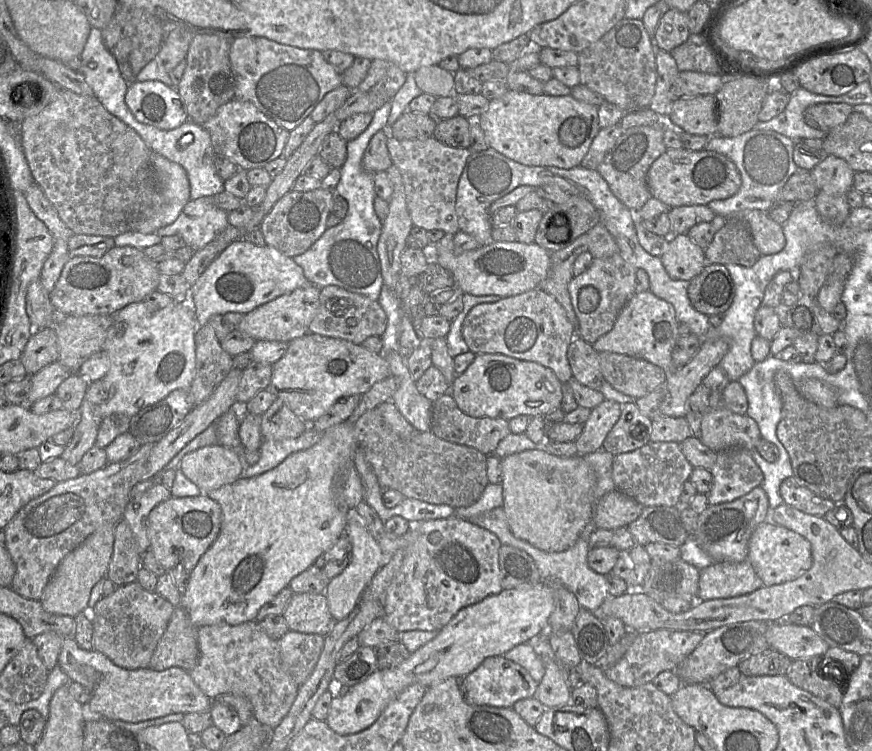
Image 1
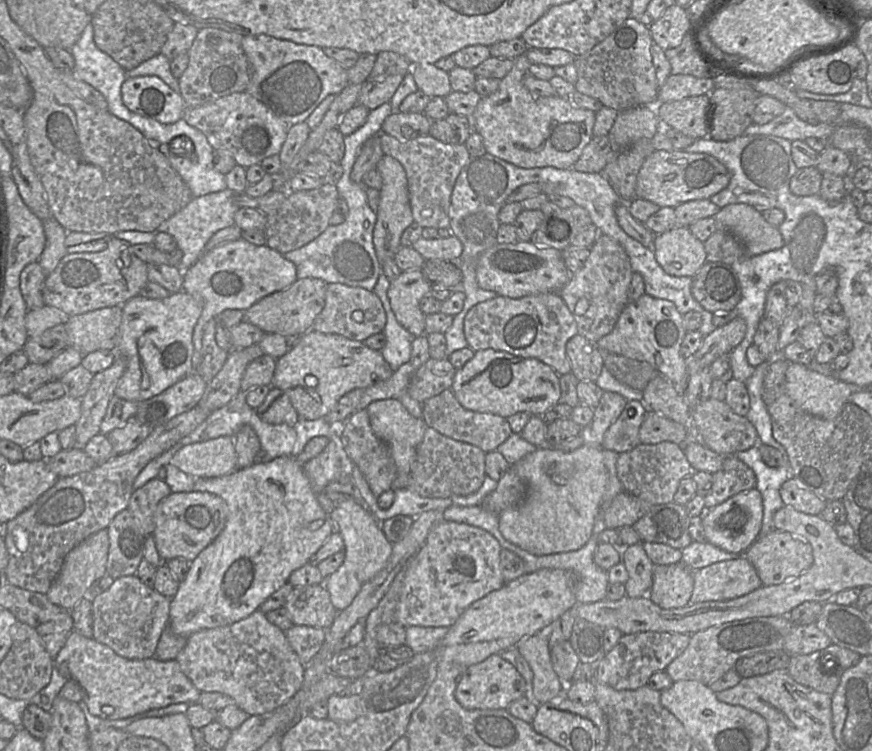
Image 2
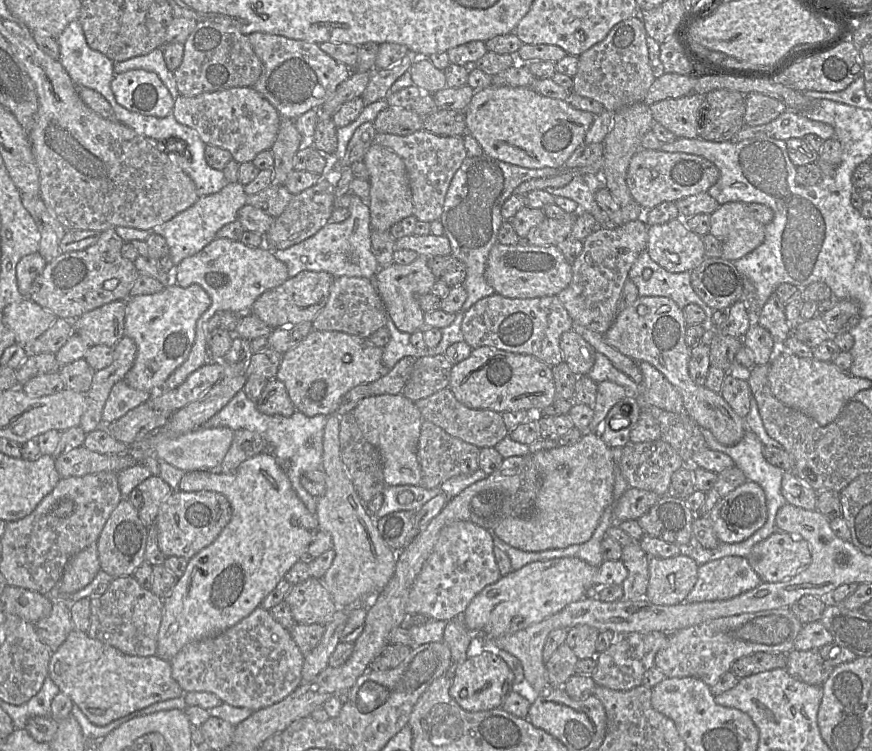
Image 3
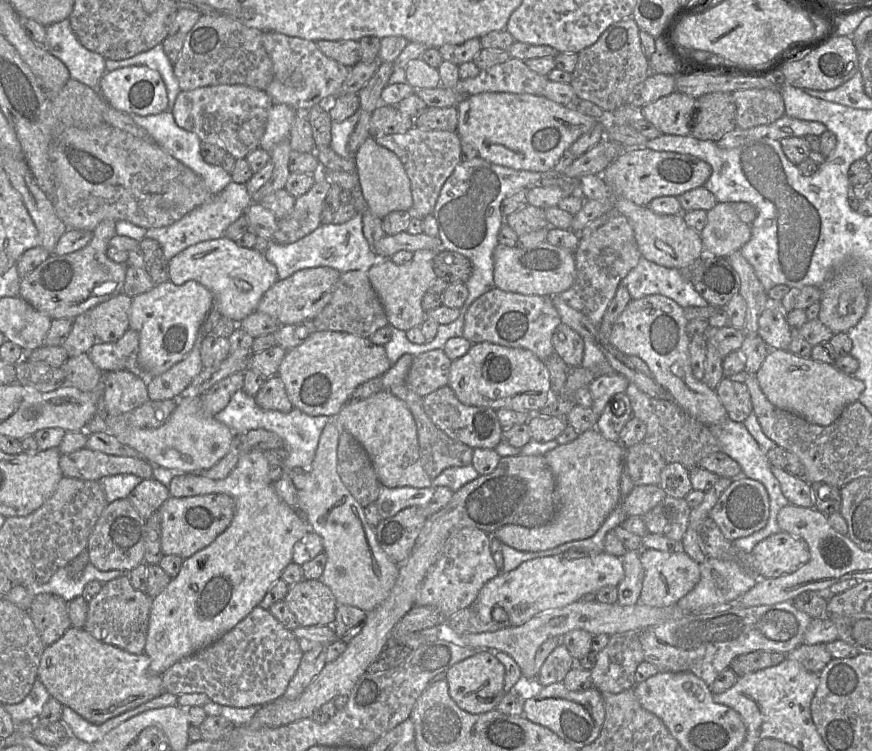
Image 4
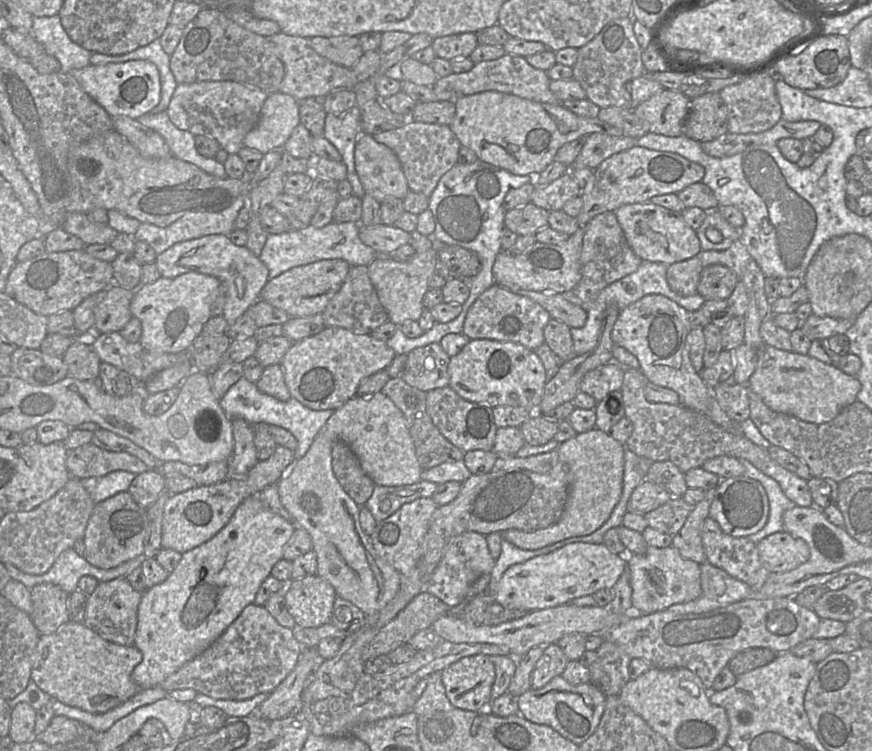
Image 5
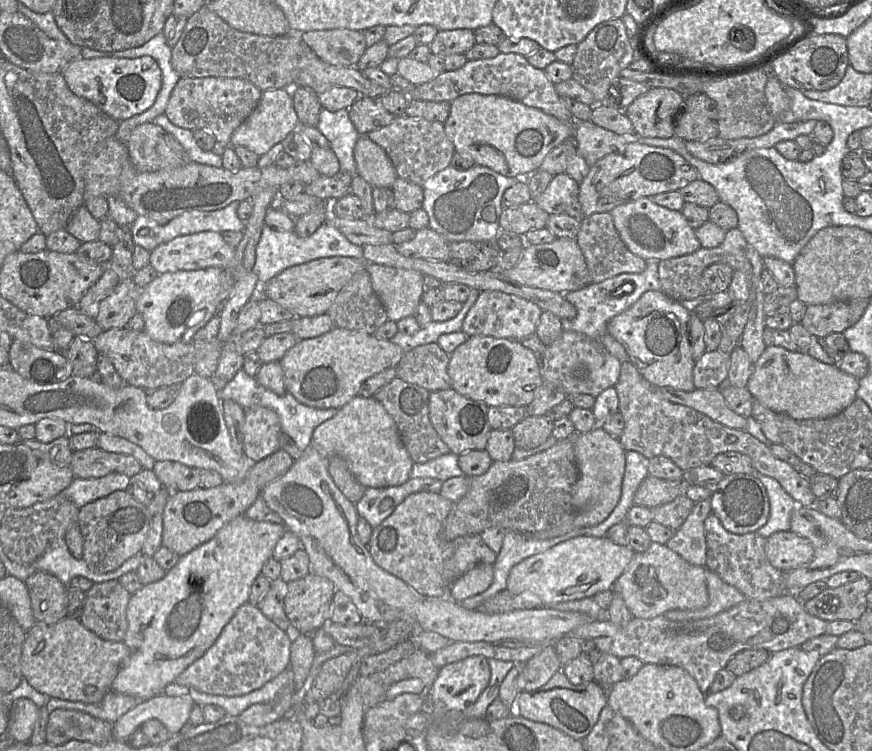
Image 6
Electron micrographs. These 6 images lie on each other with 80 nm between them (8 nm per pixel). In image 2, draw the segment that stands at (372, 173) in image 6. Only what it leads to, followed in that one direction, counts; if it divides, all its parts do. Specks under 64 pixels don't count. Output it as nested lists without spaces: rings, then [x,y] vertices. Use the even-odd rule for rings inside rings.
[[[385,155],[377,163],[376,170],[382,177],[382,187],[379,191],[380,200],[376,214],[376,224],[373,231],[374,249],[381,264],[384,260],[394,259],[396,252],[401,247],[401,235],[413,223],[406,173],[403,166],[395,158]]]

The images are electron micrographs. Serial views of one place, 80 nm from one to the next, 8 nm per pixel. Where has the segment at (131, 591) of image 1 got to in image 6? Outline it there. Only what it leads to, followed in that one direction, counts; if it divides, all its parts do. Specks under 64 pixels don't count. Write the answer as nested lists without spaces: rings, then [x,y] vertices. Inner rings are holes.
[[[119,579],[94,583],[86,592],[81,623],[104,640],[124,641],[130,597]]]

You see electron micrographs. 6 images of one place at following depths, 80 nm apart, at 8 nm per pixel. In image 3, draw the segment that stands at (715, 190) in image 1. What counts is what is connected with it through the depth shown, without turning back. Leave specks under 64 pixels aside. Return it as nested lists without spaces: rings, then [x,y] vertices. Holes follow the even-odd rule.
[[[640,149],[629,162],[626,184],[632,199],[645,210],[662,202],[707,192],[719,178],[719,170],[709,160],[694,154]]]

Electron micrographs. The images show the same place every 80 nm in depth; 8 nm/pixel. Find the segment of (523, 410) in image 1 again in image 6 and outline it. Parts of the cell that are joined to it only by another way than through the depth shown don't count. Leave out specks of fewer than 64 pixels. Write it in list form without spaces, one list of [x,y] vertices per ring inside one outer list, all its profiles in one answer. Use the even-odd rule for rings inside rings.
[[[470,336],[459,345],[450,354],[448,375],[454,390],[471,400],[483,402],[487,406],[527,407],[533,401],[537,388],[543,384],[540,359],[532,350],[524,347],[517,340],[488,336]]]

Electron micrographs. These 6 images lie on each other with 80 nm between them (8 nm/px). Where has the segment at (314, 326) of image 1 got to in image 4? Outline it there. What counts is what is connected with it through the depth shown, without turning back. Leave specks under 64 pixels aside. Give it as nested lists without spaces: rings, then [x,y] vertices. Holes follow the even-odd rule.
[[[353,270],[341,273],[330,301],[313,319],[317,331],[339,331],[369,338],[380,328],[388,325],[381,301],[372,287],[368,272]]]

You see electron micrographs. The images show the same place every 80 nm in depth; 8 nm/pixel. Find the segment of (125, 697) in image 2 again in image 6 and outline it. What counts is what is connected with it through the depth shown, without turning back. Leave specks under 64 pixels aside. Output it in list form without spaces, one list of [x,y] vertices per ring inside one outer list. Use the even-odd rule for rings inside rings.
[[[67,616],[52,625],[36,622],[26,632],[20,665],[24,679],[41,694],[96,704],[111,691],[114,679],[129,656],[130,649],[123,641],[104,640],[87,629],[80,619]]]

